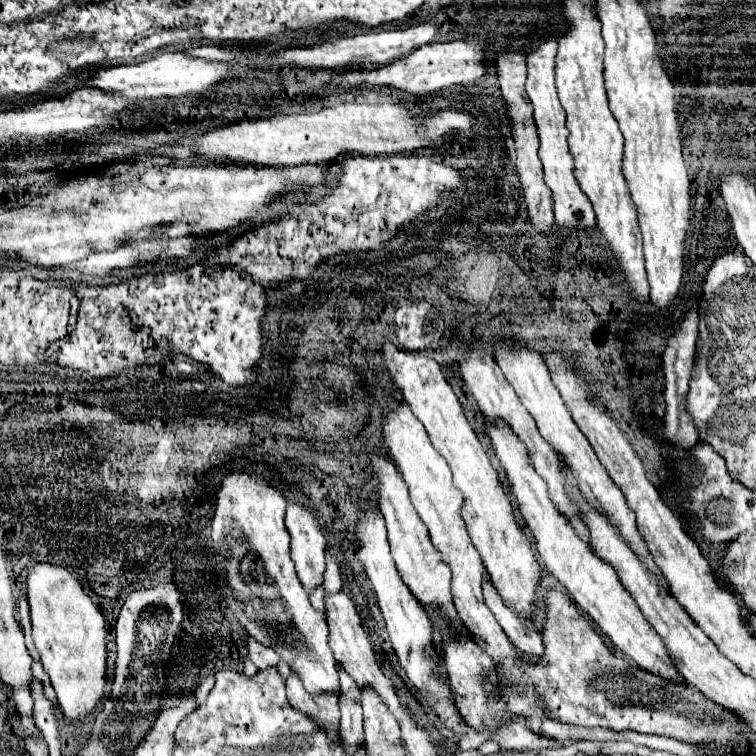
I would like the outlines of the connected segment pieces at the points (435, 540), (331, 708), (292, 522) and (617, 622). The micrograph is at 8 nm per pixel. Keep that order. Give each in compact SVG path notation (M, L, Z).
M406 402L394 404L392 408L388 408L384 416L384 442L390 448L390 454L396 460L396 466L400 468L404 482L408 484L410 500L418 516L426 524L434 548L444 556L444 562L452 568L452 596L454 596L458 616L472 630L476 644L480 644L488 652L488 656L492 658L496 666L500 666L506 658L518 658L514 644L508 640L508 636L504 634L504 630L500 628L500 624L496 622L496 618L492 616L490 608L484 602L482 584L484 580L488 580L488 572L484 568L484 562L478 550L474 548L468 536L468 530L462 518L464 496L460 496L460 490L452 484L452 472L448 464L432 448L424 432L424 426L420 424L420 420L416 420L416 416L410 412Z
M294 672L290 674L288 682L286 682L286 694L288 694L288 702L292 704L292 708L304 712L306 716L310 716L318 728L322 728L328 736L330 742L336 742L338 736L338 724L340 724L340 710L338 710L338 698L334 694L322 694L322 696L310 696L302 682L294 676Z
M288 502L286 528L292 536L290 552L296 564L298 578L304 584L304 590L310 594L324 582L326 540L316 518L312 516L312 510L296 502Z
M488 424L488 436L492 440L492 446L496 448L498 460L506 470L522 518L536 540L538 556L544 568L570 592L572 600L600 626L600 630L612 640L612 644L626 656L630 656L642 670L648 670L650 674L656 674L668 682L684 682L670 652L664 648L660 636L650 628L632 596L622 588L614 568L596 558L596 554L588 550L588 544L584 544L576 536L568 520L554 508L544 480L530 466L524 444L520 444L520 440L514 436L514 432L510 432L506 424Z

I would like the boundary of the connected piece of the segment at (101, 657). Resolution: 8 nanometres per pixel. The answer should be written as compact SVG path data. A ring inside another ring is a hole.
M34 564L28 576L28 604L34 644L68 720L82 722L106 690L106 622L82 584L64 568Z

